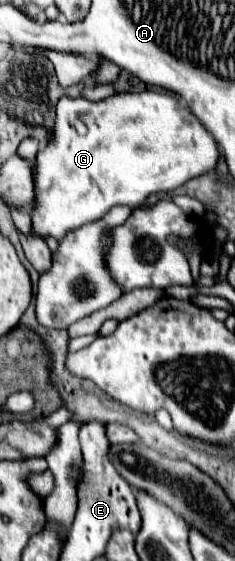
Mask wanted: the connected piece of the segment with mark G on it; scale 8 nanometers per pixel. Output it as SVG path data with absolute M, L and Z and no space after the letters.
M159 91L115 93L101 101L61 97L57 119L59 123L55 123L51 141L37 153L33 163L35 201L31 209L31 229L33 235L41 239L55 237L59 241L65 233L99 221L115 205L139 207L151 193L167 193L197 175L213 171L219 157L215 139L199 119L175 97Z

